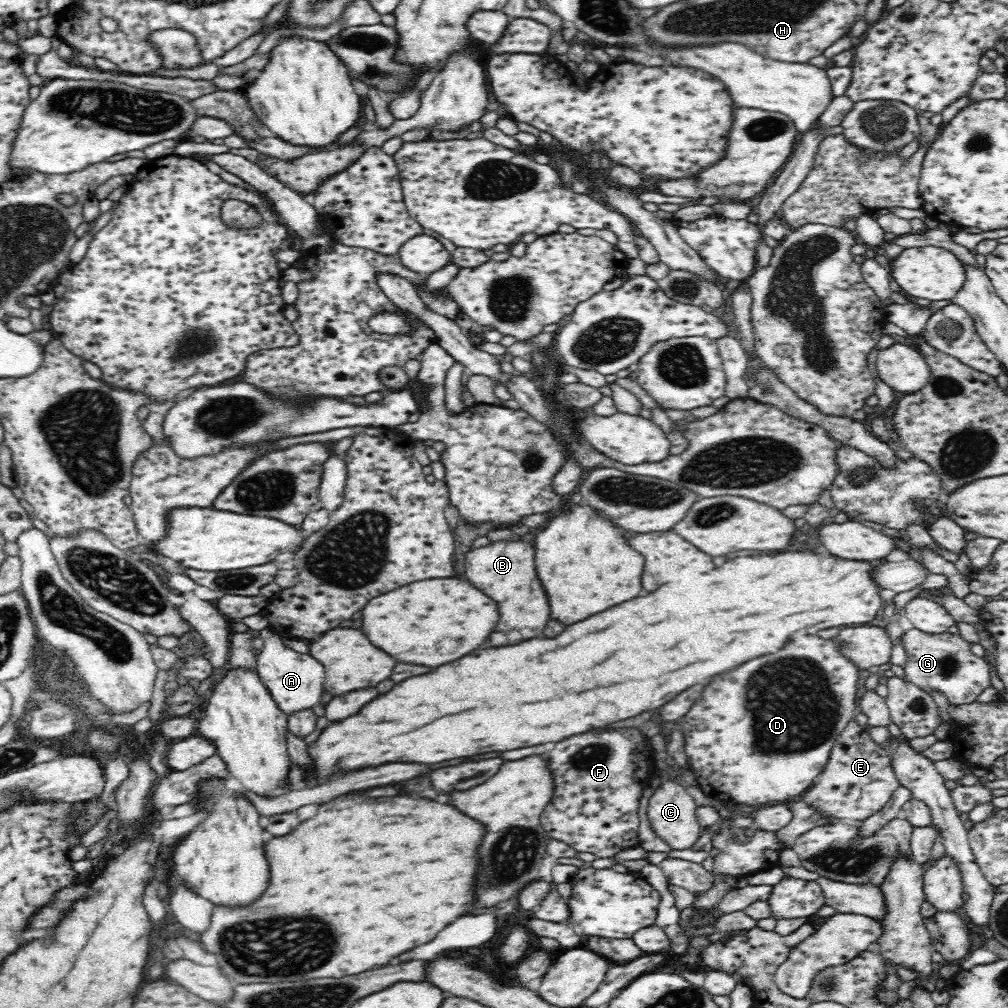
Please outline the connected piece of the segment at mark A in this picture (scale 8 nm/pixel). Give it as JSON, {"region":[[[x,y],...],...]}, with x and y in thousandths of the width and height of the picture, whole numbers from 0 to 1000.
{"region":[[[268,623],[258,626],[261,634],[260,645],[255,649],[255,660],[258,675],[266,683],[276,702],[282,707],[290,708],[296,704],[311,702],[318,696],[322,676],[321,660],[308,648],[294,647],[282,639],[280,632],[271,628]]]}

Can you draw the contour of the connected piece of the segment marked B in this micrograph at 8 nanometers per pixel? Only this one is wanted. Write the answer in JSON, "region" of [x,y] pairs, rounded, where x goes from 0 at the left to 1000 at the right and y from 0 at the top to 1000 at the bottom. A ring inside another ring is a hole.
{"region":[[[515,532],[513,535],[496,535],[481,542],[469,544],[462,550],[462,567],[460,571],[476,583],[480,589],[490,593],[496,605],[496,617],[486,631],[488,641],[502,641],[498,637],[524,635],[530,631],[538,631],[538,623],[546,615],[546,601],[542,593],[540,580],[536,578],[532,566],[532,548],[525,537]],[[518,589],[518,591],[510,591]],[[496,629],[496,631],[492,631]]]}

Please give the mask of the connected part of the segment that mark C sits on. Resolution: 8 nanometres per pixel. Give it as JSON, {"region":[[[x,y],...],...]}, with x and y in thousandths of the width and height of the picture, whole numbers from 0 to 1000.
{"region":[[[663,770],[644,793],[642,801],[643,813],[647,824],[661,835],[666,842],[681,843],[695,830],[698,820],[691,814],[691,795],[682,786],[683,781],[675,774],[666,774]]]}

